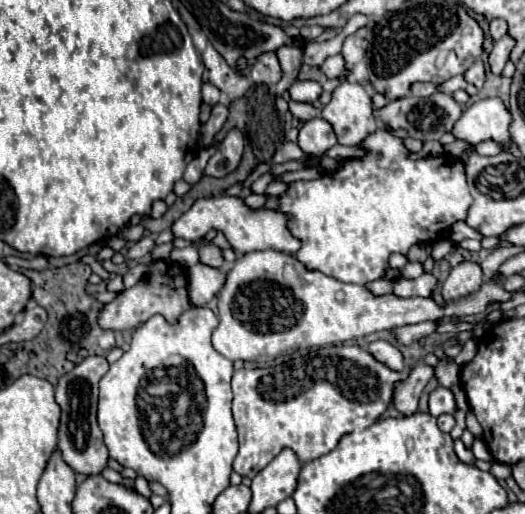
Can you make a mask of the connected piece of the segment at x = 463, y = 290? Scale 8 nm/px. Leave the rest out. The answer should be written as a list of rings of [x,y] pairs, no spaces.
[[[461,262],[459,266],[455,266],[447,280],[443,282],[443,298],[445,300],[457,300],[463,298],[467,294],[477,292],[477,288],[481,288],[483,284],[483,274],[481,274],[481,266],[477,262]]]

